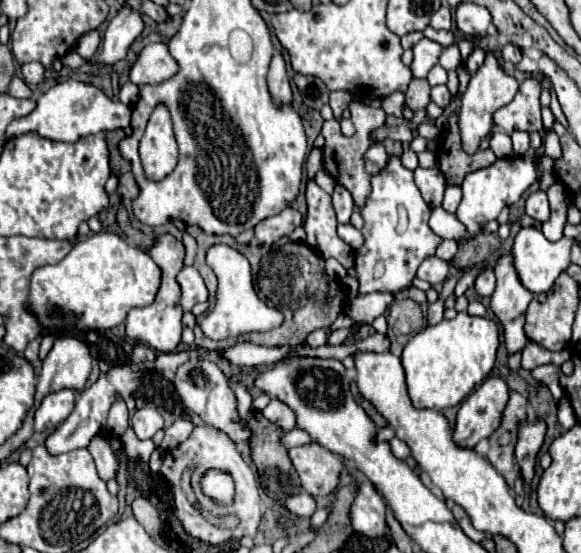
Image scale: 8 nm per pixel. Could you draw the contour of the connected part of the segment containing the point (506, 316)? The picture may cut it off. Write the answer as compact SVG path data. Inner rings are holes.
M510 254L496 262L494 272L498 282L490 300L490 308L504 328L504 344L508 356L512 356L520 352L528 342L528 336L524 334L524 314L534 296L518 280Z

